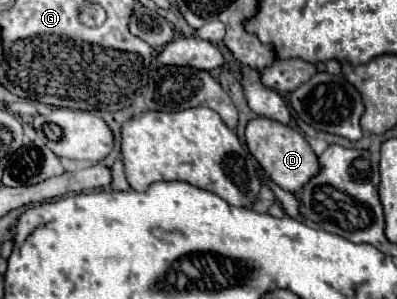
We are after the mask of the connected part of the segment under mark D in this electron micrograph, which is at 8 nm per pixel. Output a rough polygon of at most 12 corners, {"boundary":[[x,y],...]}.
{"boundary":[[270,118],[246,126],[266,176],[298,192],[320,172],[308,140]]}

